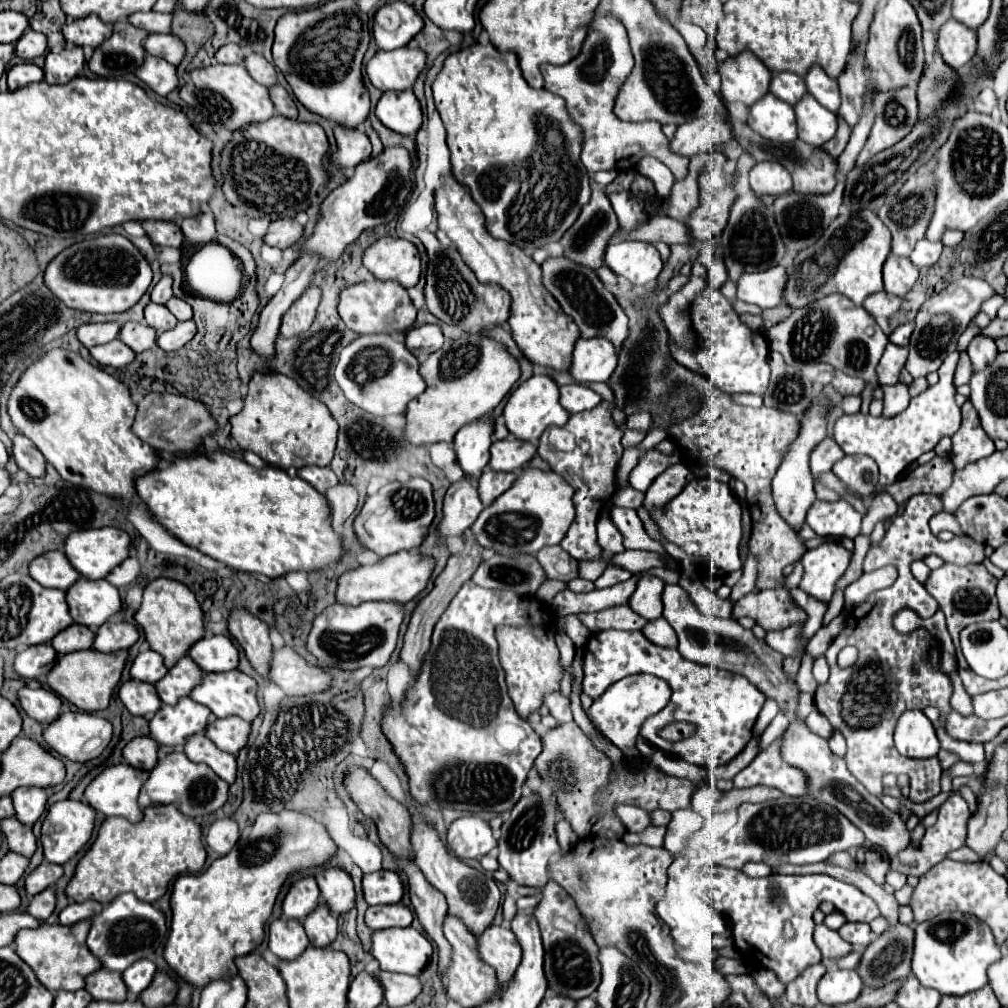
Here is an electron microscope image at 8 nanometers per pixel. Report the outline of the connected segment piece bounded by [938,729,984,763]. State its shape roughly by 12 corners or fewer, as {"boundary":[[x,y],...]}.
{"boundary":[[938,729],[942,747],[958,753],[962,761],[982,763],[984,749],[966,745]]}

